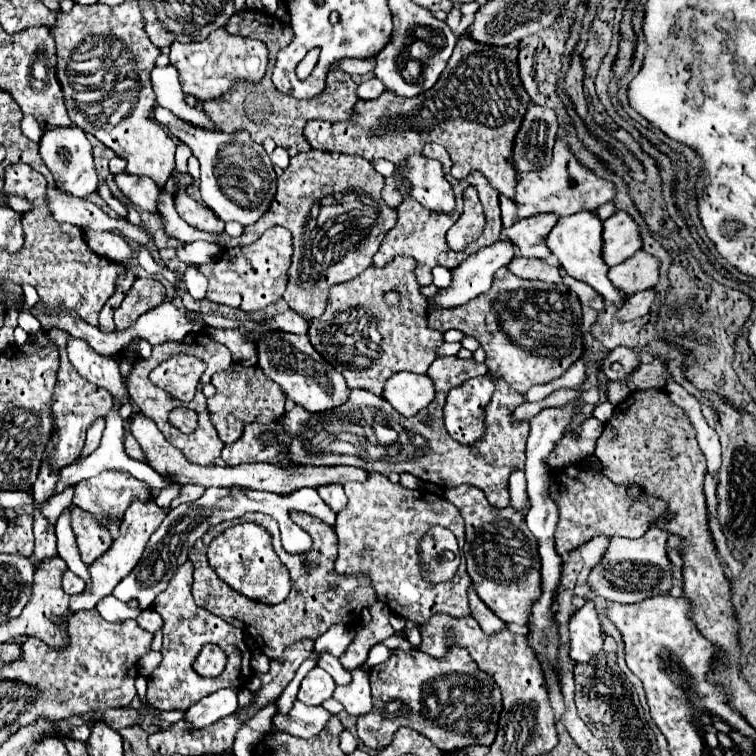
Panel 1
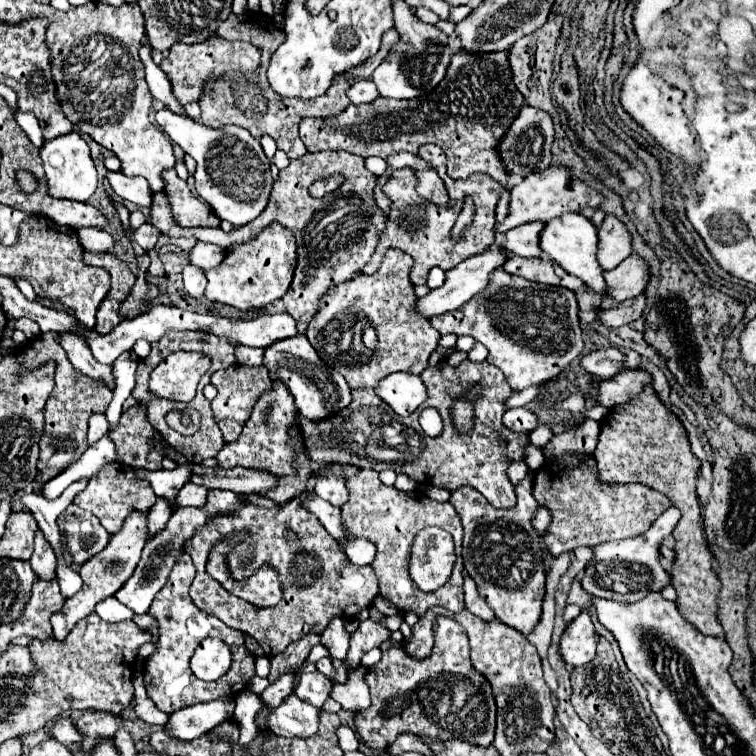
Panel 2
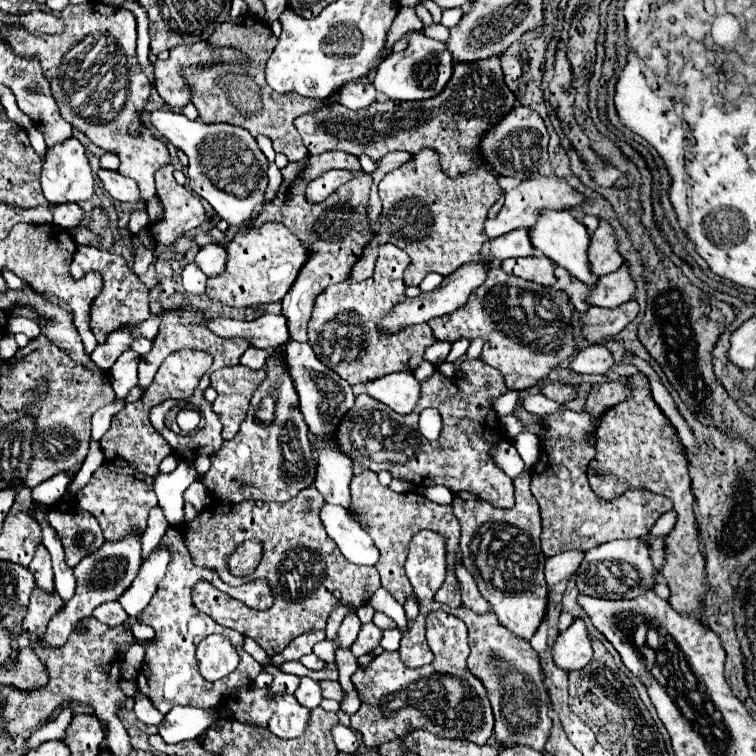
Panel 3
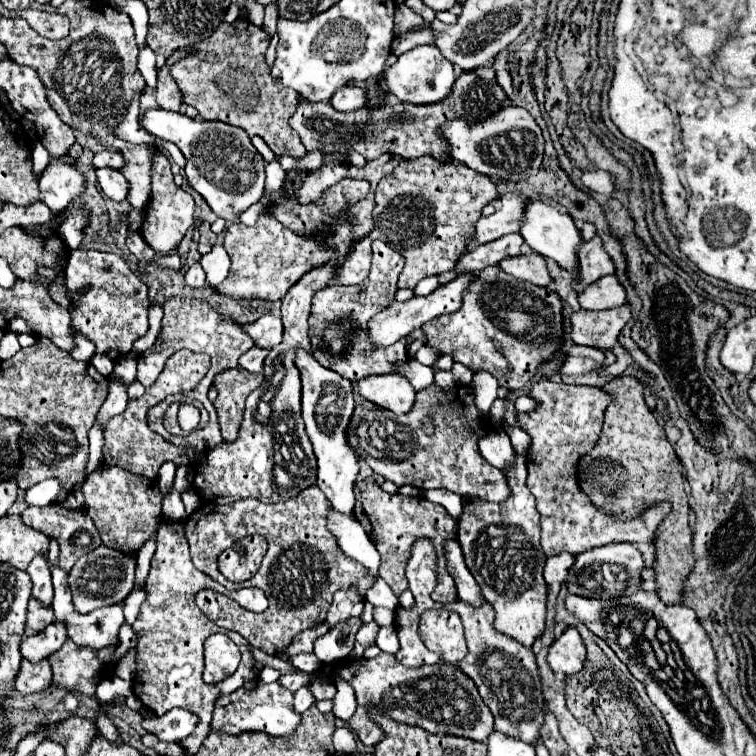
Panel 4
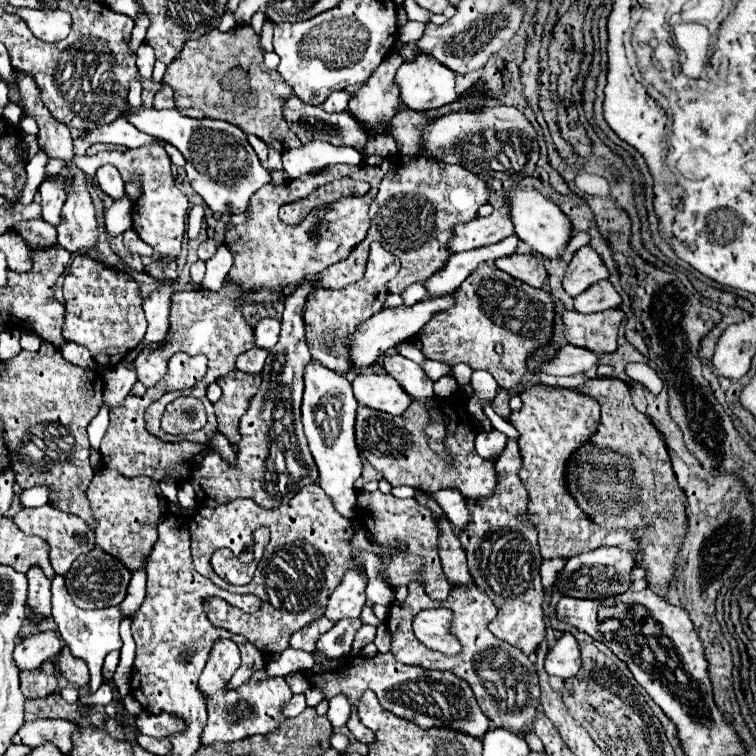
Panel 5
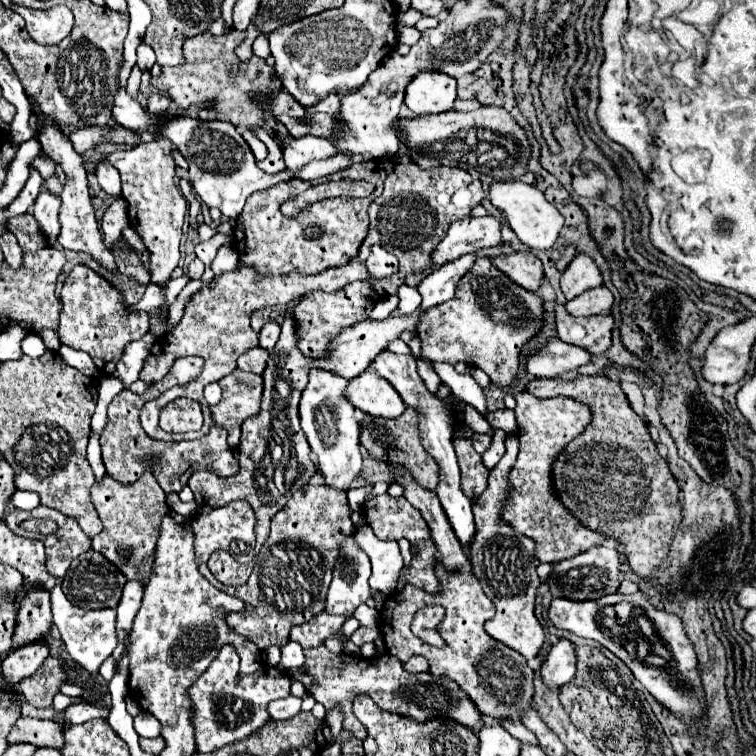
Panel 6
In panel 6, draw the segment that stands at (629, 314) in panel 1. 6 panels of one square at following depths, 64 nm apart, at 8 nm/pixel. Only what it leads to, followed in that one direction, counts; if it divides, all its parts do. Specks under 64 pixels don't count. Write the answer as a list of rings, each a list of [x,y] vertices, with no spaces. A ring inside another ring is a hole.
[[[554,302],[554,310],[558,314],[558,338],[588,350],[590,354],[602,354],[612,340],[612,324],[614,318],[610,314],[590,316],[590,318],[574,318],[570,316],[560,302]]]

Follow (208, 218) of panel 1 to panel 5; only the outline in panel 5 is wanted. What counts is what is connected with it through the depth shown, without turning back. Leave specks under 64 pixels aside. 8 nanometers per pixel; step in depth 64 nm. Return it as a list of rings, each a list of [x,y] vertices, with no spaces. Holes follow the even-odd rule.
[[[158,142],[140,146],[136,150],[106,150],[106,152],[98,152],[94,156],[76,156],[74,164],[84,170],[88,176],[94,176],[94,172],[104,166],[104,164],[112,164],[120,170],[122,180],[140,180],[140,190],[142,194],[136,198],[134,206],[132,206],[132,228],[138,232],[138,236],[158,254],[158,260],[162,262],[162,266],[168,266],[170,262],[178,260],[180,256],[180,244],[186,232],[186,224],[188,224],[188,198],[176,188],[174,176],[172,176],[172,162],[170,156],[166,154],[164,146]]]

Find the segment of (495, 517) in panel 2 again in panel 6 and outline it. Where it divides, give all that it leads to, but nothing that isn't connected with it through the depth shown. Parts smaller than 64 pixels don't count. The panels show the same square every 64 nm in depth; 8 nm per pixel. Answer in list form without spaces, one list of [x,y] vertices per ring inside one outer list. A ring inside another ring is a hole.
[[[512,434],[506,438],[506,454],[490,472],[488,488],[474,500],[474,520],[476,520],[476,536],[470,546],[470,562],[472,574],[480,580],[486,596],[494,602],[496,614],[492,620],[484,624],[488,636],[506,644],[508,648],[520,652],[526,660],[538,656],[544,644],[544,630],[534,616],[534,598],[536,588],[540,586],[536,566],[540,564],[532,556],[532,540],[512,530],[504,520],[500,520],[500,510],[504,504],[504,496],[508,494],[508,472],[516,462],[518,454],[518,436]]]

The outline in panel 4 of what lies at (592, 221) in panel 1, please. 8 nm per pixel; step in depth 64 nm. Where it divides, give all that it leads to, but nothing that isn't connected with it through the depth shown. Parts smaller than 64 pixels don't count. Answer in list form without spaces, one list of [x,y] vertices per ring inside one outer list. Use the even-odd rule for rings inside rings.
[[[530,198],[526,202],[526,208],[524,208],[524,220],[522,220],[522,226],[520,226],[520,236],[524,238],[524,242],[534,252],[538,252],[540,256],[552,258],[562,268],[576,274],[576,270],[578,270],[576,252],[578,252],[578,248],[582,244],[582,236],[580,236],[580,230],[574,226],[574,220],[570,218],[570,214],[560,210],[560,206],[546,204],[540,198]]]

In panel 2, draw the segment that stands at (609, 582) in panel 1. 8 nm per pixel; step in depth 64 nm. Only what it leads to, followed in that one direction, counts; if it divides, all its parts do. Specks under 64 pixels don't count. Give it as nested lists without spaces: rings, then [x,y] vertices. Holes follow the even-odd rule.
[[[672,506],[660,518],[656,518],[654,526],[650,526],[638,538],[604,542],[598,548],[594,548],[594,556],[584,568],[584,576],[580,580],[582,588],[596,598],[606,598],[616,602],[636,602],[642,600],[646,594],[658,592],[664,586],[668,586],[670,576],[658,562],[658,548],[662,544],[662,538],[666,534],[672,534],[678,520],[680,520],[680,512]]]

